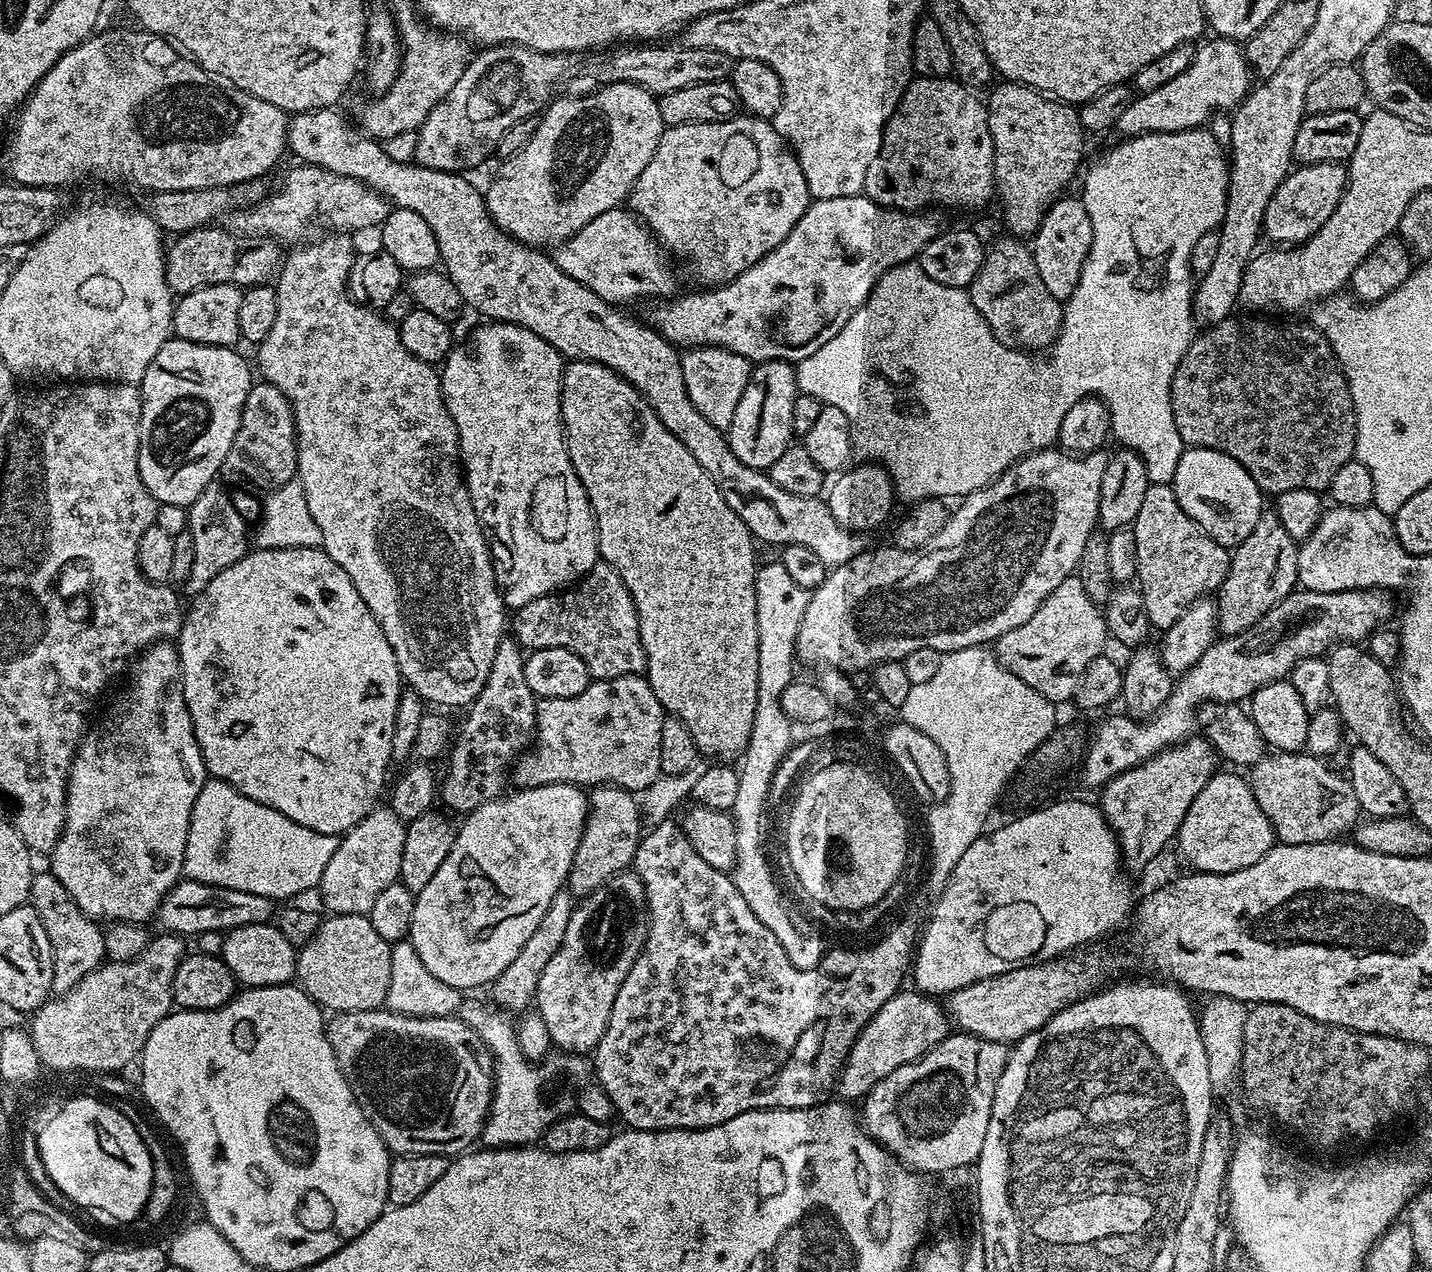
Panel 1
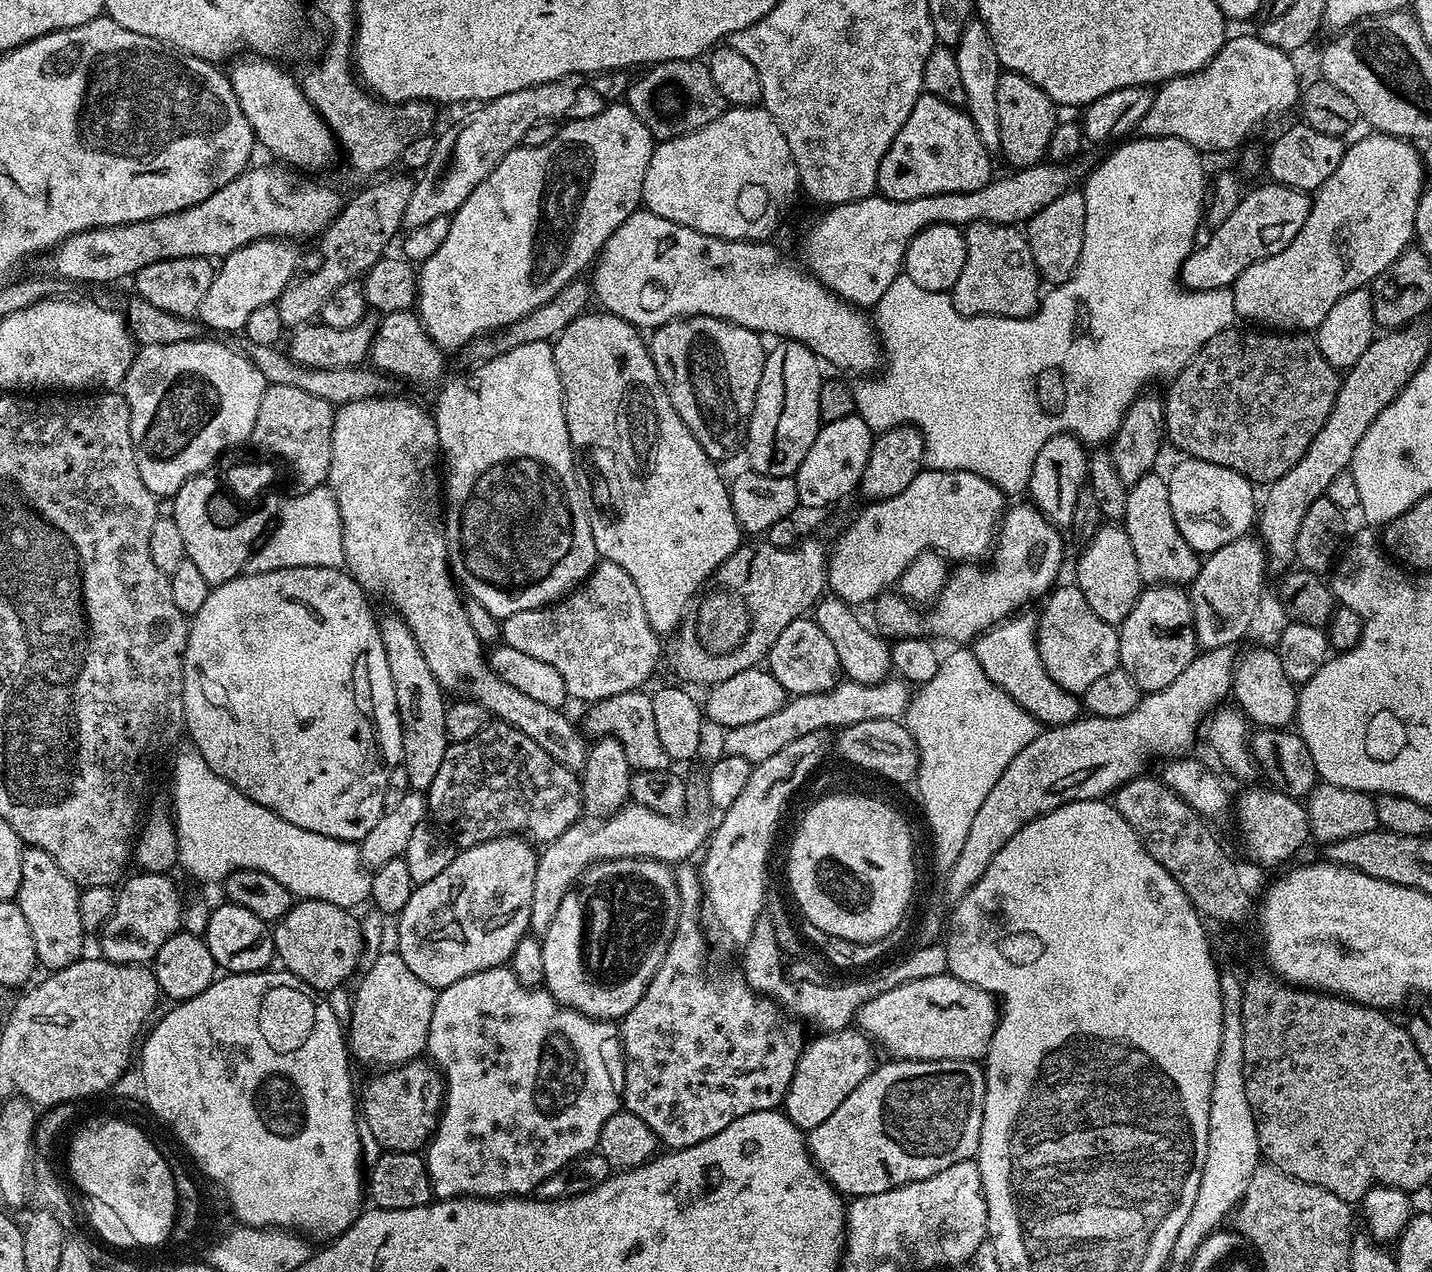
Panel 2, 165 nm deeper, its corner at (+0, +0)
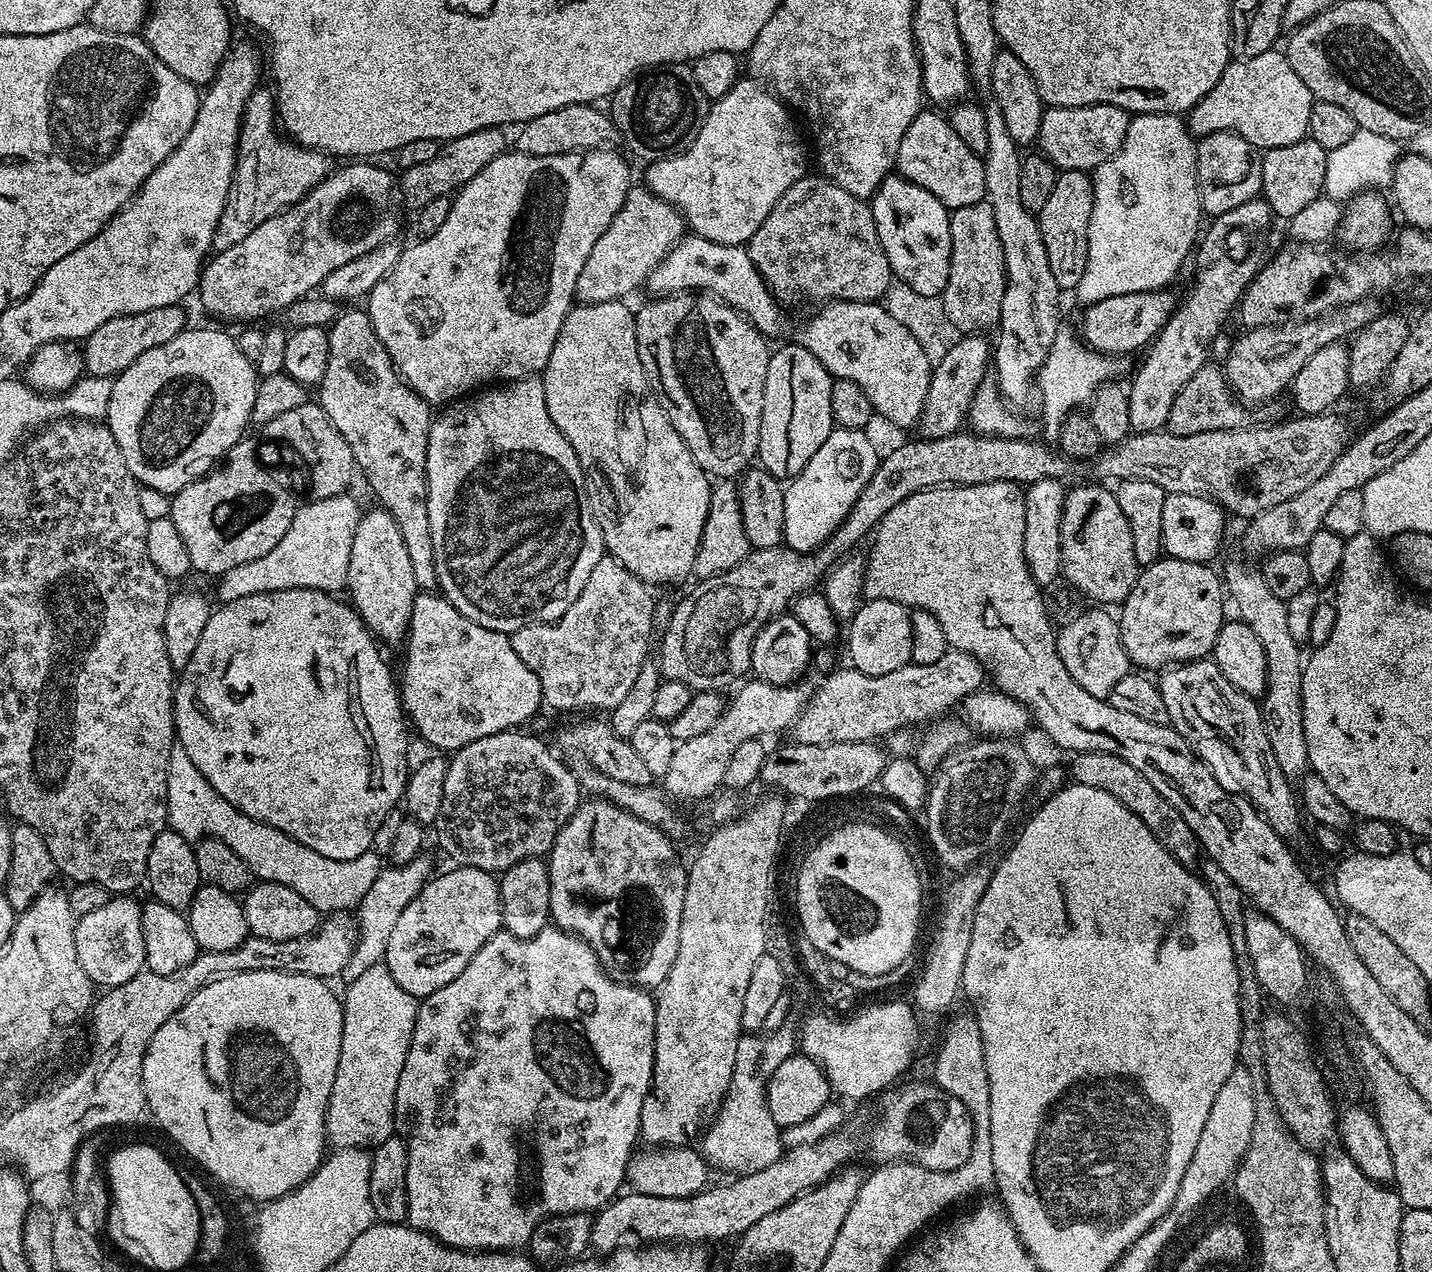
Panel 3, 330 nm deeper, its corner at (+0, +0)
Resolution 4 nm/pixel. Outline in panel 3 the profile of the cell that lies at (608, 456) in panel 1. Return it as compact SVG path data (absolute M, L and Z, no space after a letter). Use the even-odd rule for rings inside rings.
M619 300L610 302L598 302L597 304L577 303L568 311L568 317L562 322L562 330L554 342L554 350L550 350L550 362L545 366L542 379L544 381L544 393L546 394L546 410L562 430L562 434L574 446L574 454L580 463L580 469L584 472L584 486L586 489L586 503L592 510L592 517L600 527L600 533L604 539L604 546L607 555L611 559L617 560L630 574L634 574L645 584L655 586L655 584L680 584L689 575L693 575L696 567L696 555L698 546L702 538L702 526L706 526L706 514L710 506L710 494L712 484L710 477L704 469L698 466L694 454L682 442L678 430L670 422L666 410L658 402L650 382L646 378L646 370L642 366L642 358L638 358L638 342L636 341L636 318L633 309L627 308L627 303Z

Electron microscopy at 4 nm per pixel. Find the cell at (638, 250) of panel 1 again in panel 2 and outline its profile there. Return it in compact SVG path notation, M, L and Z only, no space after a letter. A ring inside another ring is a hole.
M638 210L610 234L601 248L591 269L590 286L595 299L596 296L600 299L599 307L603 311L635 324L641 330L655 330L682 316L709 316L761 334L769 332L776 336L772 338L799 340L821 361L829 360L844 372L875 373L882 364L882 345L869 313L854 304L847 304L811 272L800 268L795 268L772 242L723 240L702 234L690 226L670 222L670 218Z

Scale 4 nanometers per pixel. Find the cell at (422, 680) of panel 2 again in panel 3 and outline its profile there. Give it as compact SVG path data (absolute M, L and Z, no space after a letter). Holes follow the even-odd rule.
M373 508L373 512L365 511L361 515L354 530L354 546L350 546L346 581L347 599L360 615L361 622L381 645L400 646L405 643L408 635L408 623L412 620L418 589L406 542L402 542L402 533L398 530L398 522L394 522L392 515L383 508Z

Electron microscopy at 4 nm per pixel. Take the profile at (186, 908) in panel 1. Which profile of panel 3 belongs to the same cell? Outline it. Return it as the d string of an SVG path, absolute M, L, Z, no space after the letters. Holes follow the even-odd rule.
M128 894L109 897L106 905L89 908L76 921L74 942L78 950L78 962L91 978L93 985L107 990L130 982L145 967L144 935L142 934L141 903Z

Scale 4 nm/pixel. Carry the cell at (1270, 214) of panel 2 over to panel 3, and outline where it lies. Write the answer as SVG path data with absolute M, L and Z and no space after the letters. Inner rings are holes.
M1155 288L1149 292L1135 292L1134 294L1114 294L1114 298L1102 298L1098 302L1087 305L1083 309L1084 321L1080 328L1084 331L1084 340L1092 348L1097 348L1100 352L1136 352L1152 343L1166 326L1166 322L1176 311L1178 299L1172 290Z

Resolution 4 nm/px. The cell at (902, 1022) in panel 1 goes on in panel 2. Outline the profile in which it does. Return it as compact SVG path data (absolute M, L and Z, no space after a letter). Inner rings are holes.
M855 1027L843 1028L841 1032L824 1032L816 1041L809 1043L800 1054L800 1061L794 1070L794 1078L784 1095L782 1111L785 1116L802 1130L822 1126L842 1102L877 1067L877 1049L873 1041Z

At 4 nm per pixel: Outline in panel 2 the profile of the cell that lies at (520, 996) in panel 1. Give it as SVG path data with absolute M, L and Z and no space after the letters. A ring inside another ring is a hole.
M629 802L610 816L597 819L592 824L577 822L558 834L549 844L543 845L536 858L534 872L534 898L530 902L530 928L542 938L562 906L562 898L583 877L584 873L602 860L661 860L669 866L693 859L696 851L709 842L710 824L704 812L663 816L646 806Z

